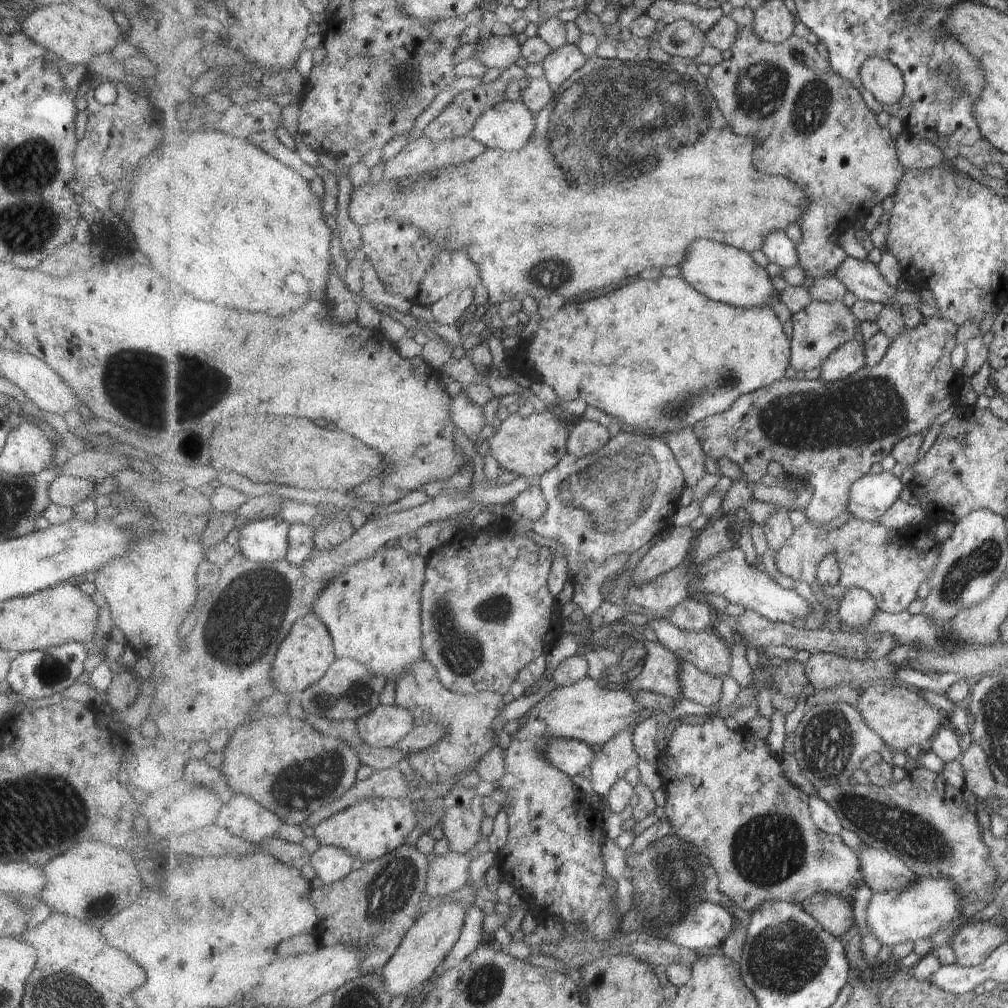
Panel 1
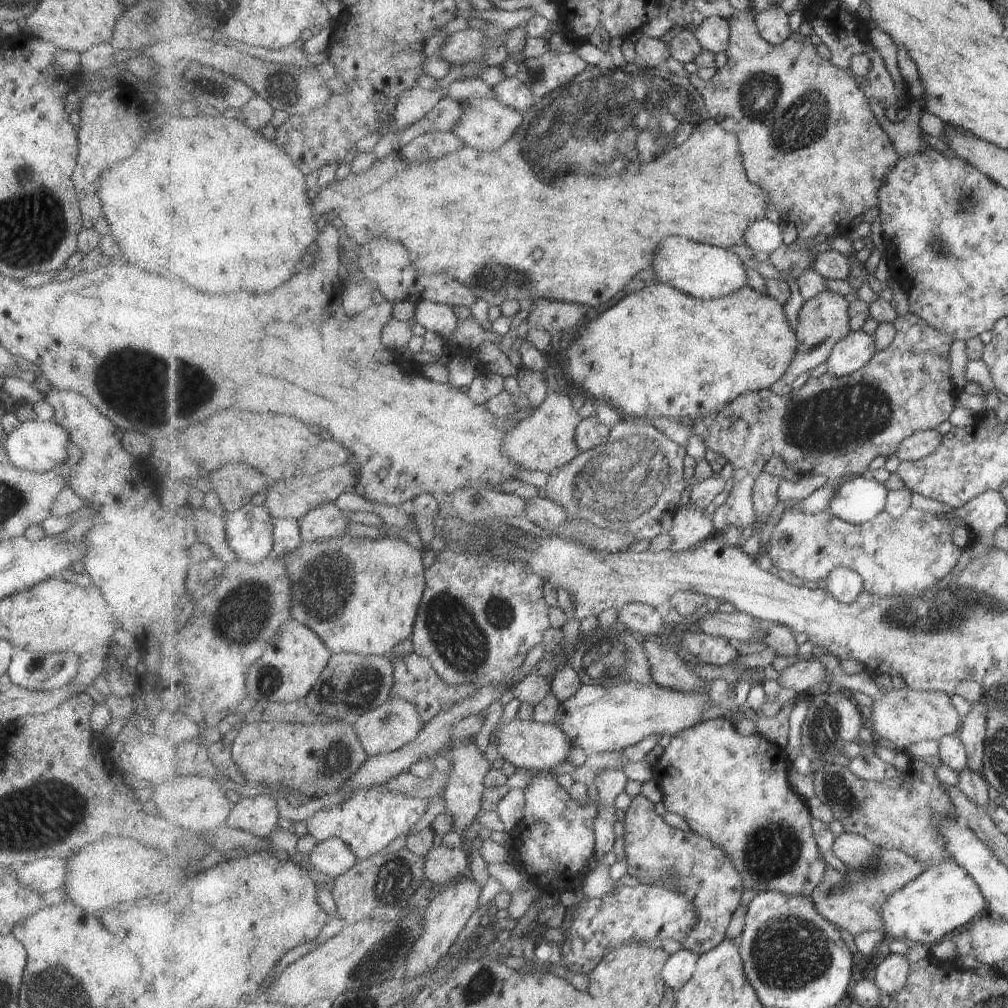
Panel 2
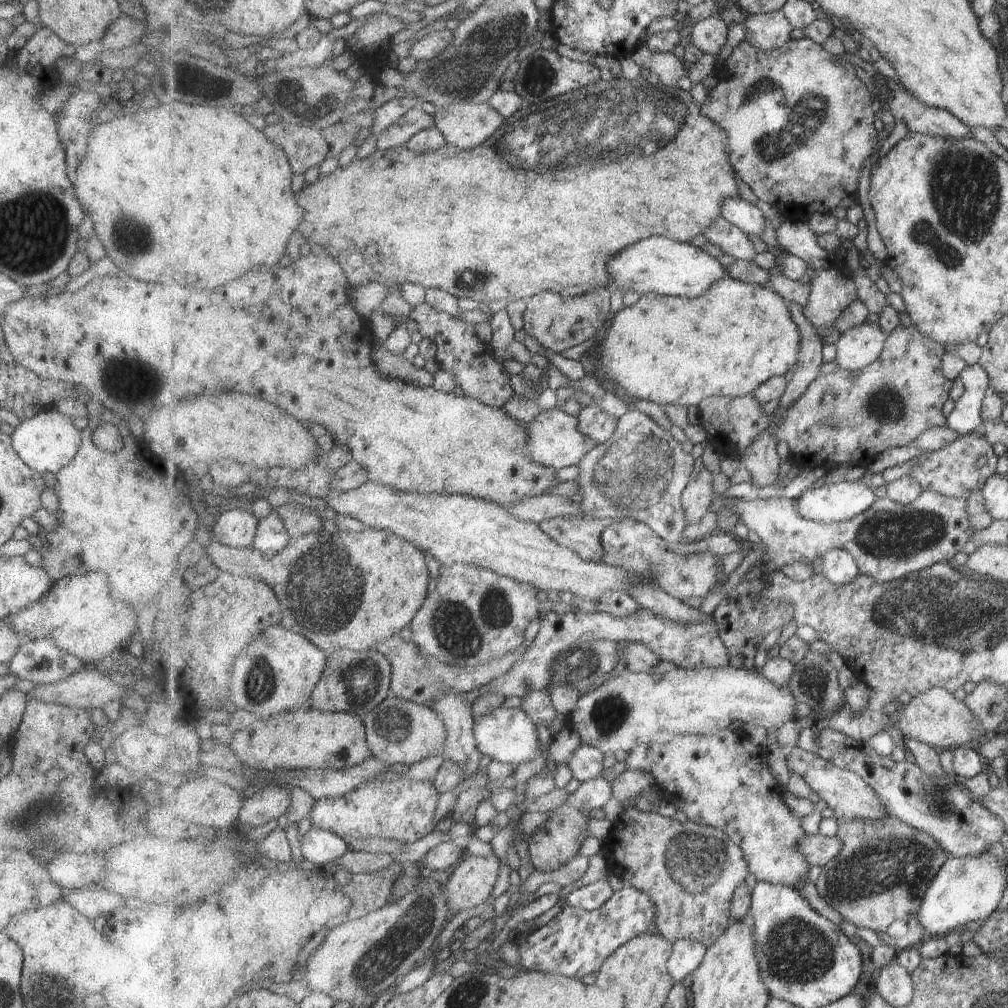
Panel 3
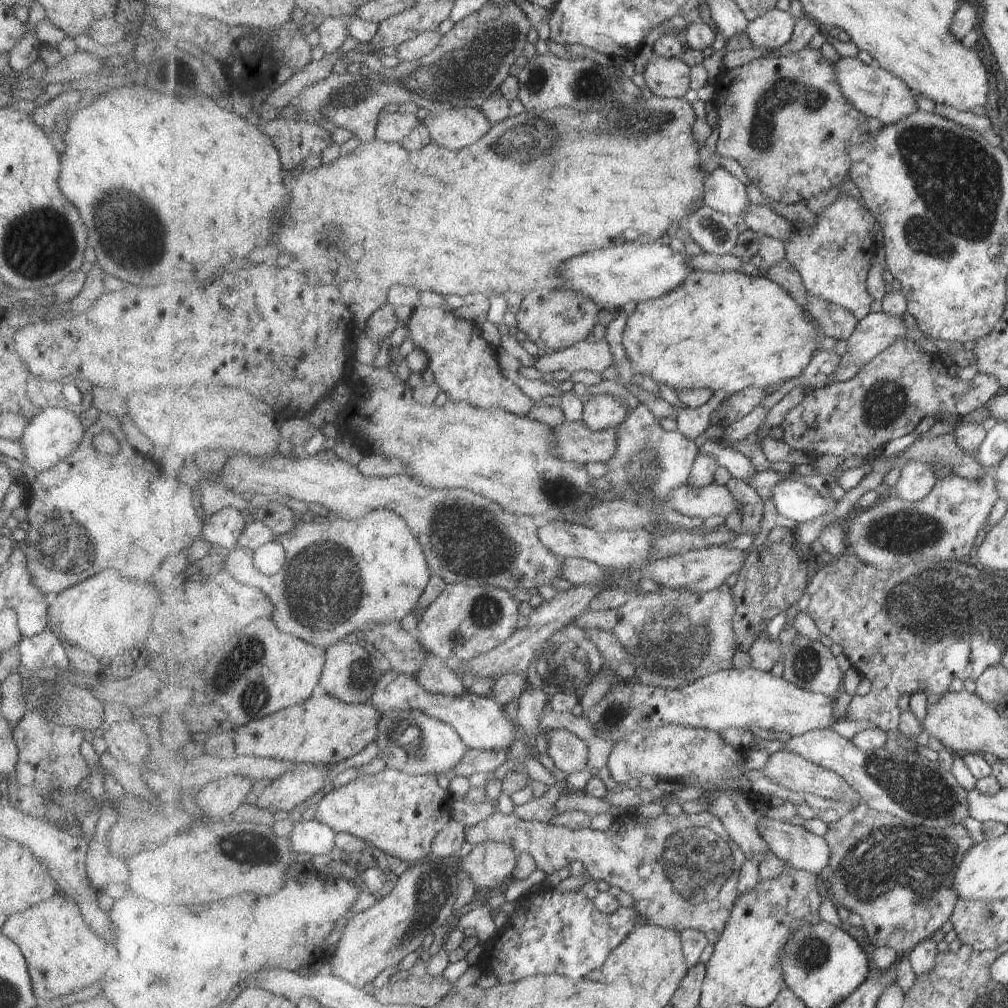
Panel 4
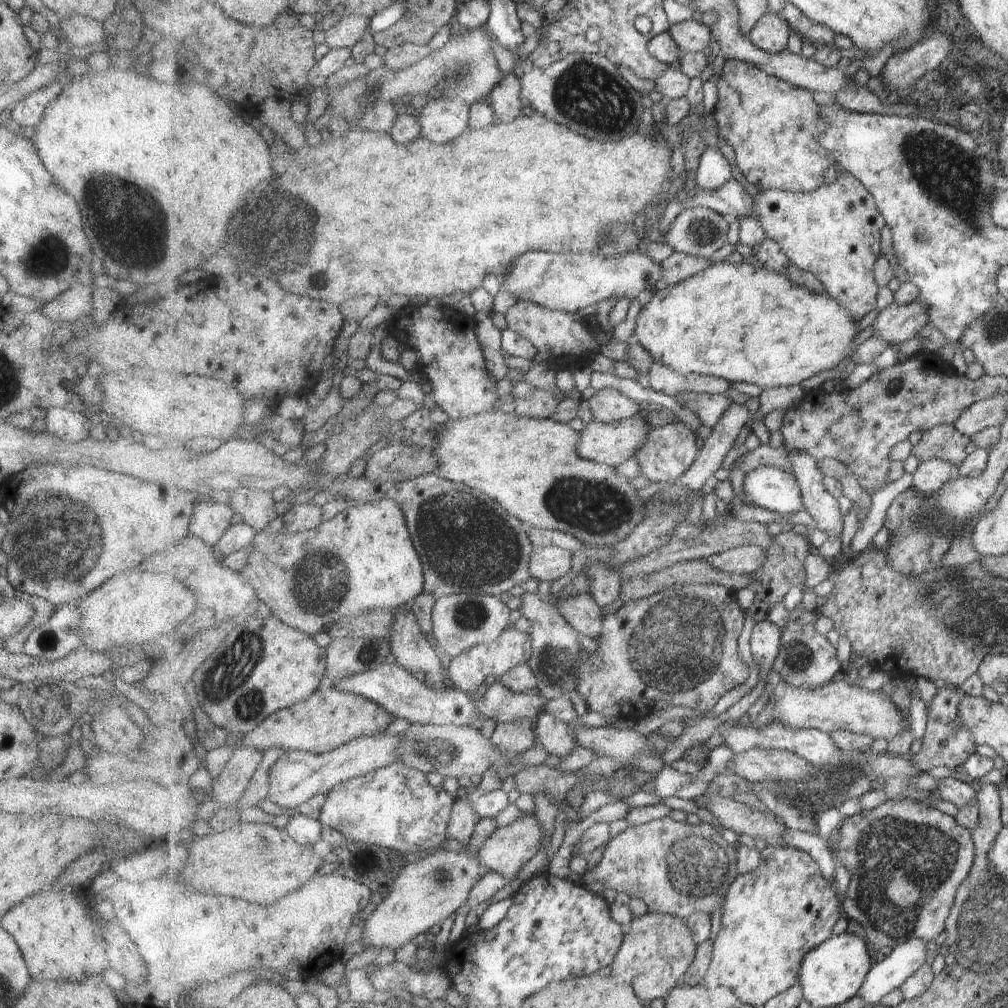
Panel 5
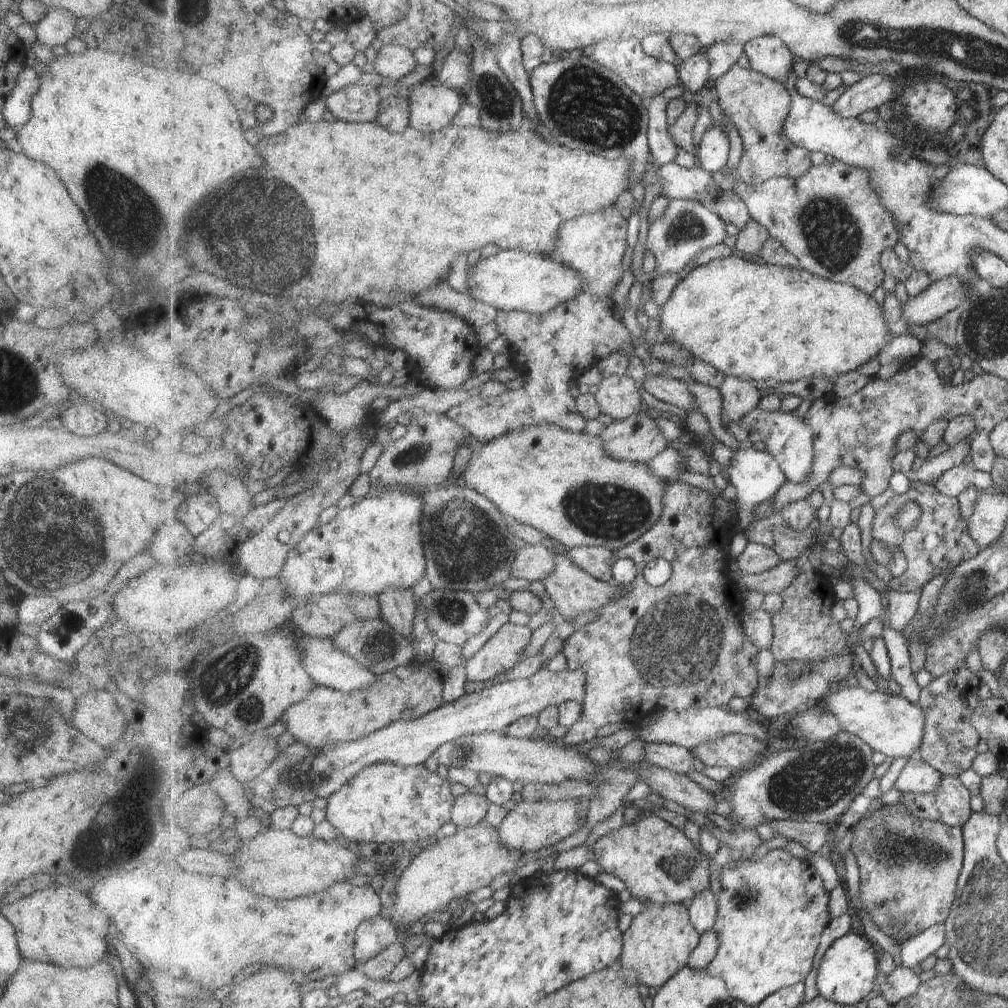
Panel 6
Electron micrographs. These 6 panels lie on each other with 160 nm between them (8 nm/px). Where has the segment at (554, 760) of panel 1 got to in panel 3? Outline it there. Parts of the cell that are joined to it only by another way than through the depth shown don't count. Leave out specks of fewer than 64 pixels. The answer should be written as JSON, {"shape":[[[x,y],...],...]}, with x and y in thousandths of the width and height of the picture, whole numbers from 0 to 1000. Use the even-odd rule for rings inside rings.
{"shape":[[[495,701],[477,709],[477,712],[470,714],[470,729],[479,750],[484,750],[487,754],[502,756],[510,762],[519,756],[527,756],[537,746],[533,719],[518,702]]]}

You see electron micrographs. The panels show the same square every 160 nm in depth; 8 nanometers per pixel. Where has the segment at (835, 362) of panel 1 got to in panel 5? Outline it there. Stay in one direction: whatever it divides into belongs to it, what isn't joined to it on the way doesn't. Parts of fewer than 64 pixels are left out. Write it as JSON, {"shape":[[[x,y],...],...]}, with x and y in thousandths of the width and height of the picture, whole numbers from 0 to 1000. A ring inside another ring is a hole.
{"shape":[[[914,300],[904,302],[884,301],[873,308],[867,317],[866,332],[878,337],[882,343],[893,343],[908,335],[918,323],[922,322],[922,310]]]}

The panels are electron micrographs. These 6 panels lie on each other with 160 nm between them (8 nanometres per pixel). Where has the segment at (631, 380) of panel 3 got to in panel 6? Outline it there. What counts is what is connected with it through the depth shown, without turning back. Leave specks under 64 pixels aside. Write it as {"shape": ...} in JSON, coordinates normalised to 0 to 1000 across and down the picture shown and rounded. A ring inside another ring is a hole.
{"shape":[[[733,251],[723,256],[707,258],[698,264],[688,265],[679,271],[678,278],[674,280],[670,290],[656,306],[657,310],[654,313],[655,334],[674,341],[676,345],[682,345],[689,355],[697,357],[699,361],[707,363],[709,367],[713,367],[717,373],[731,373],[735,377],[769,377],[772,380],[787,379],[793,375],[805,375],[806,373],[819,373],[823,377],[828,377],[834,371],[846,369],[854,363],[858,363],[860,359],[869,356],[872,350],[876,348],[888,333],[884,331],[878,313],[876,313],[876,306],[872,304],[862,292],[858,292],[856,288],[852,288],[850,284],[840,281],[830,281],[818,276],[807,274],[801,268],[789,268],[789,266],[773,266],[773,264],[765,262],[747,262],[743,258],[737,258]]]}

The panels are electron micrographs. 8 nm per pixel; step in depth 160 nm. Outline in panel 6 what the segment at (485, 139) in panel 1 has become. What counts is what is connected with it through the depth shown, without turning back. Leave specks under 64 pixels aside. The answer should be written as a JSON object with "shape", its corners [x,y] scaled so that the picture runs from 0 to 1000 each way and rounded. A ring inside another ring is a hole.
{"shape":[[[428,77],[413,83],[402,92],[407,101],[408,125],[422,133],[448,125],[449,117],[457,111],[457,105],[462,100],[456,90]]]}

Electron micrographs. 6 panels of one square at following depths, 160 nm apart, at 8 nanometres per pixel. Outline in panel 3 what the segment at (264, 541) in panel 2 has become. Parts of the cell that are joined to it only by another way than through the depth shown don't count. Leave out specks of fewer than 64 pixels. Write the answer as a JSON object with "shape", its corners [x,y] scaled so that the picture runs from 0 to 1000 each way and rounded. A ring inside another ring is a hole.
{"shape":[[[231,505],[216,511],[216,516],[207,528],[222,541],[246,545],[251,543],[256,520],[257,517],[246,505]]]}

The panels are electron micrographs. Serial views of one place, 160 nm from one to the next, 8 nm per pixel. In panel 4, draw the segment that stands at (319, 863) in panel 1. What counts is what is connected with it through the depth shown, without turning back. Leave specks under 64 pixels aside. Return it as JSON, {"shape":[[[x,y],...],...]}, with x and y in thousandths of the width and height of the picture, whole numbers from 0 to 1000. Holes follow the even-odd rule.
{"shape":[[[314,813],[297,814],[290,826],[292,843],[303,848],[327,849],[334,841],[334,826]]]}

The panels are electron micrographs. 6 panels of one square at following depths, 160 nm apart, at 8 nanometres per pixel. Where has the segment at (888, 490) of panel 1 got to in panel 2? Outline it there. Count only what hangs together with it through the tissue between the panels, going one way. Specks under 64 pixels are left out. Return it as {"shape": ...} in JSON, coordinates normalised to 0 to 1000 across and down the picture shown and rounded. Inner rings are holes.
{"shape":[[[862,471],[838,477],[823,496],[822,508],[843,519],[862,518],[879,505],[881,488]]]}

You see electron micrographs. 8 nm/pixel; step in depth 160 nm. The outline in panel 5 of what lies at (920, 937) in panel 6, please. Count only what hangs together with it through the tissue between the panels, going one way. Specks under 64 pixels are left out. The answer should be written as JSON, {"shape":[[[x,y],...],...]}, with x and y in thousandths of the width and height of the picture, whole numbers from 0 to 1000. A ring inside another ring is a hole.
{"shape":[[[902,932],[891,938],[875,954],[868,955],[858,970],[852,988],[862,997],[870,997],[891,982],[920,954],[922,940],[918,933]]]}

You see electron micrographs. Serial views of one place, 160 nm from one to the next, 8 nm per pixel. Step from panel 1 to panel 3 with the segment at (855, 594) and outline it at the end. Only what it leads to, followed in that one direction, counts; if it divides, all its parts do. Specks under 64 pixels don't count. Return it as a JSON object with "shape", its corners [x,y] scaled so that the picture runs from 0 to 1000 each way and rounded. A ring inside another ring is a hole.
{"shape":[[[827,544],[817,550],[813,559],[813,565],[828,580],[837,580],[854,569],[850,557],[835,544]]]}

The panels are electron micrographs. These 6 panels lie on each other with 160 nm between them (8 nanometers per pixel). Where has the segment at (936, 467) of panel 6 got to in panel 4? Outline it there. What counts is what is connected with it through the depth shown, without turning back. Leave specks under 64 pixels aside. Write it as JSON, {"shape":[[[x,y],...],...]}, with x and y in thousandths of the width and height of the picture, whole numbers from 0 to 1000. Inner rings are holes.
{"shape":[[[902,458],[893,466],[893,472],[885,485],[885,490],[896,497],[910,498],[919,494],[932,476],[924,460]]]}

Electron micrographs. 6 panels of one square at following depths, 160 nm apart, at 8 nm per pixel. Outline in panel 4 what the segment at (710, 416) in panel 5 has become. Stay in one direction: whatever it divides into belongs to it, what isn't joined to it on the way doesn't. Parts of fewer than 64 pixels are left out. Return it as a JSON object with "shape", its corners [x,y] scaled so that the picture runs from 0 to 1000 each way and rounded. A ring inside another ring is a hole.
{"shape":[[[743,384],[727,393],[720,394],[707,411],[706,421],[716,421],[720,424],[735,417],[735,415],[739,415],[763,392],[760,389],[761,385]]]}

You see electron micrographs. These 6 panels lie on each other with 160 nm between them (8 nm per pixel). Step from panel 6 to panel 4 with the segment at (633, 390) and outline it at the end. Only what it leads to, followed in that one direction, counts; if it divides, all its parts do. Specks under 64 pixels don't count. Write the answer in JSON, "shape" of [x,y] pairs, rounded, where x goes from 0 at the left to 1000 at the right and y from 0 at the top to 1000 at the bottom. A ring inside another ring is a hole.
{"shape":[[[603,389],[596,392],[585,393],[580,400],[578,419],[588,429],[613,425],[624,413],[624,407],[616,403],[613,394]]]}

